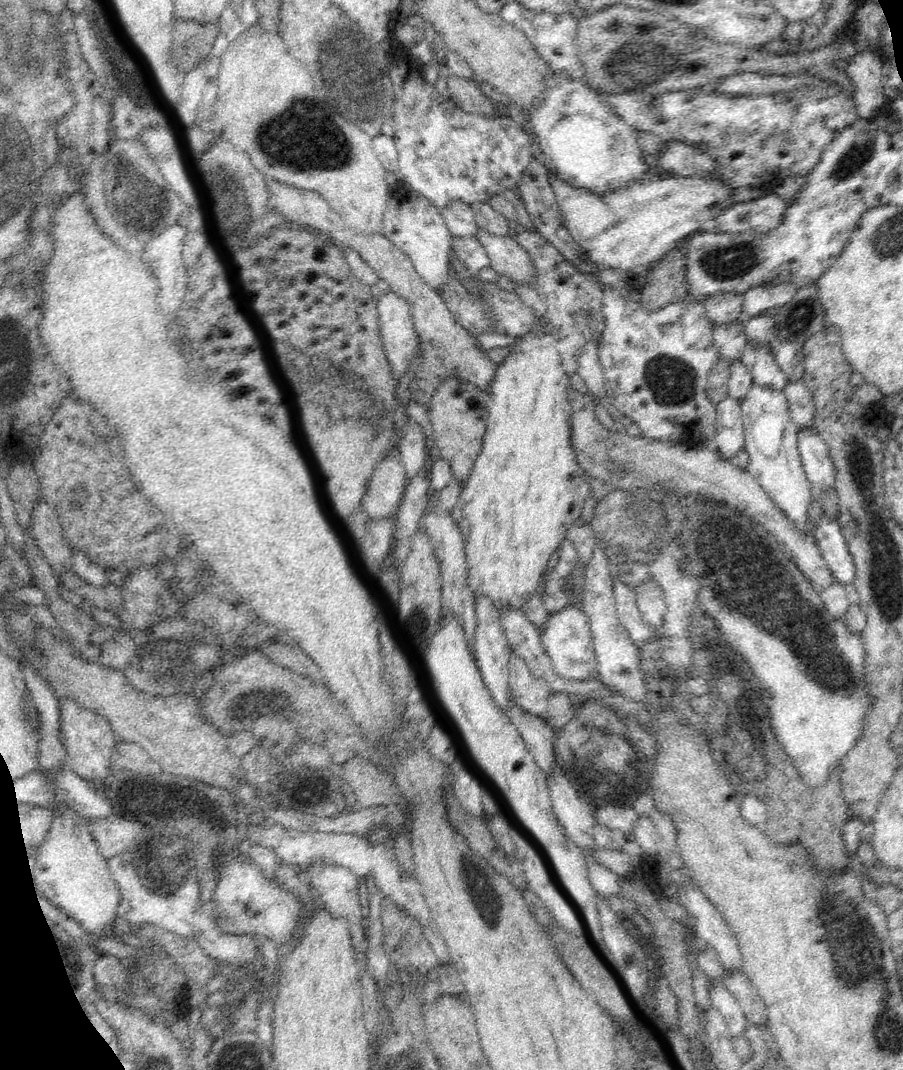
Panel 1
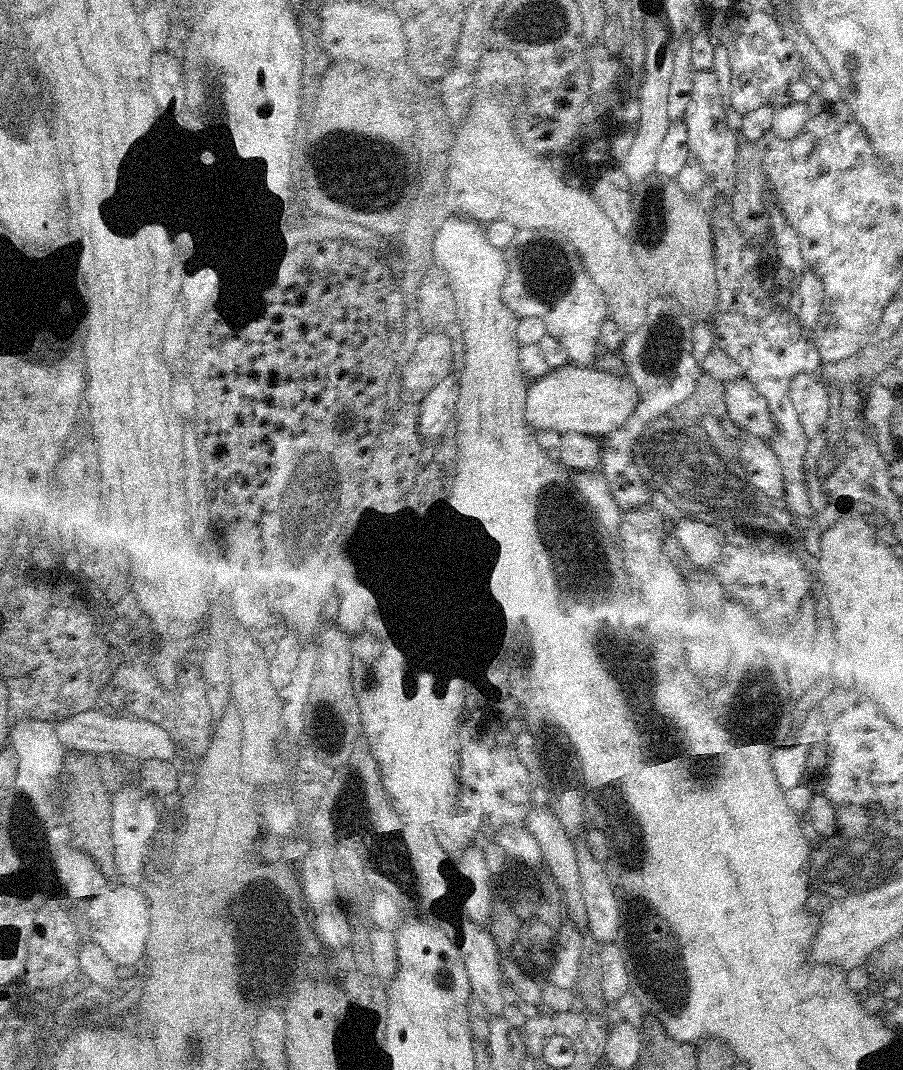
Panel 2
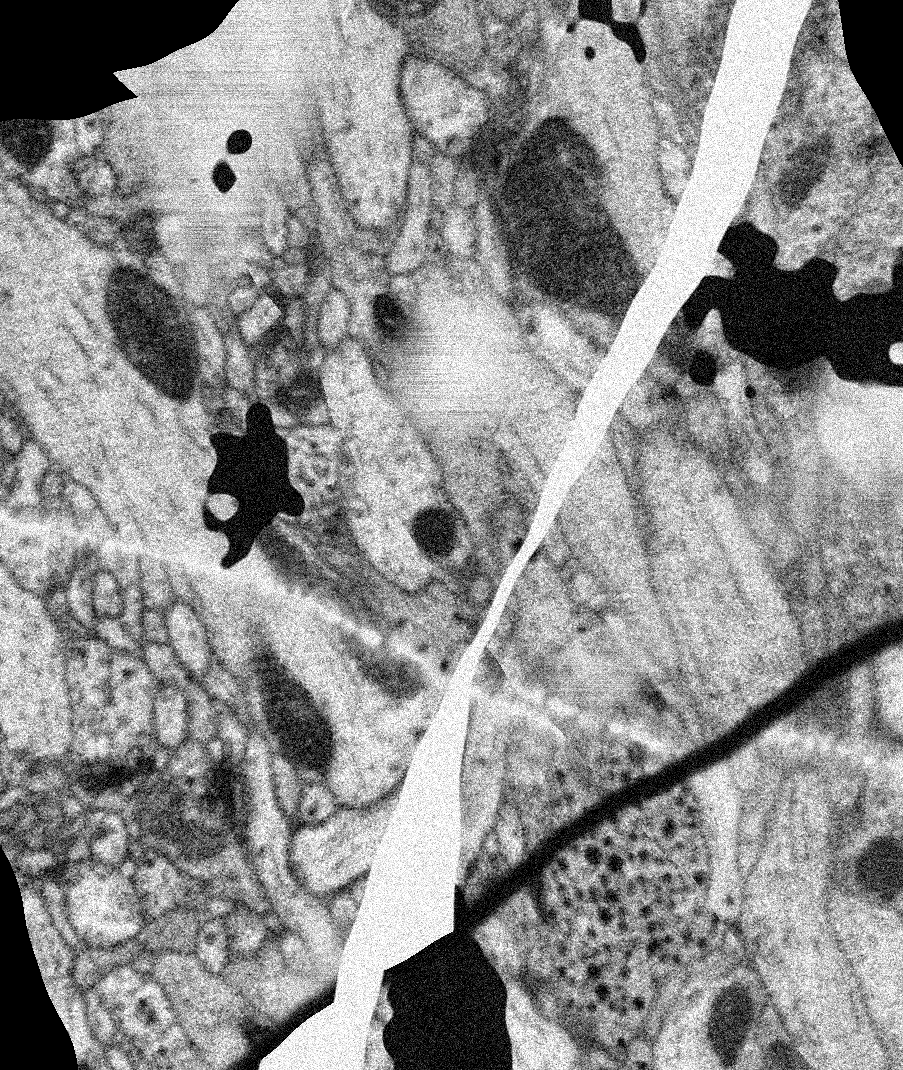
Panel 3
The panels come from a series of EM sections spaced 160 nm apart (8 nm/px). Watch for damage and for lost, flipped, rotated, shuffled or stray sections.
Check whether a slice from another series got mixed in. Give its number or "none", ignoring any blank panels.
none

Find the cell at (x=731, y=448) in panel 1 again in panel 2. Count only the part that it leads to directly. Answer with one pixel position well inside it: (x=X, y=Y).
(x=709, y=661)

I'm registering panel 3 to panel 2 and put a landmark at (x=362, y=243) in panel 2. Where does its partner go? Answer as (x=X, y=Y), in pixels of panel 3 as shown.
(x=585, y=1019)

